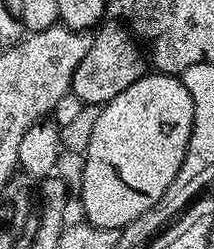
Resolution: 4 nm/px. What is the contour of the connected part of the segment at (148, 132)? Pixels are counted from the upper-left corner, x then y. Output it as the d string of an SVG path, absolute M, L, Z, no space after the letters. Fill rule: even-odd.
M152 71L140 77L138 83L130 83L122 95L114 95L101 108L89 147L82 154L83 220L99 229L119 231L150 211L166 195L166 187L174 183L174 175L182 167L193 123L194 103L179 76Z

